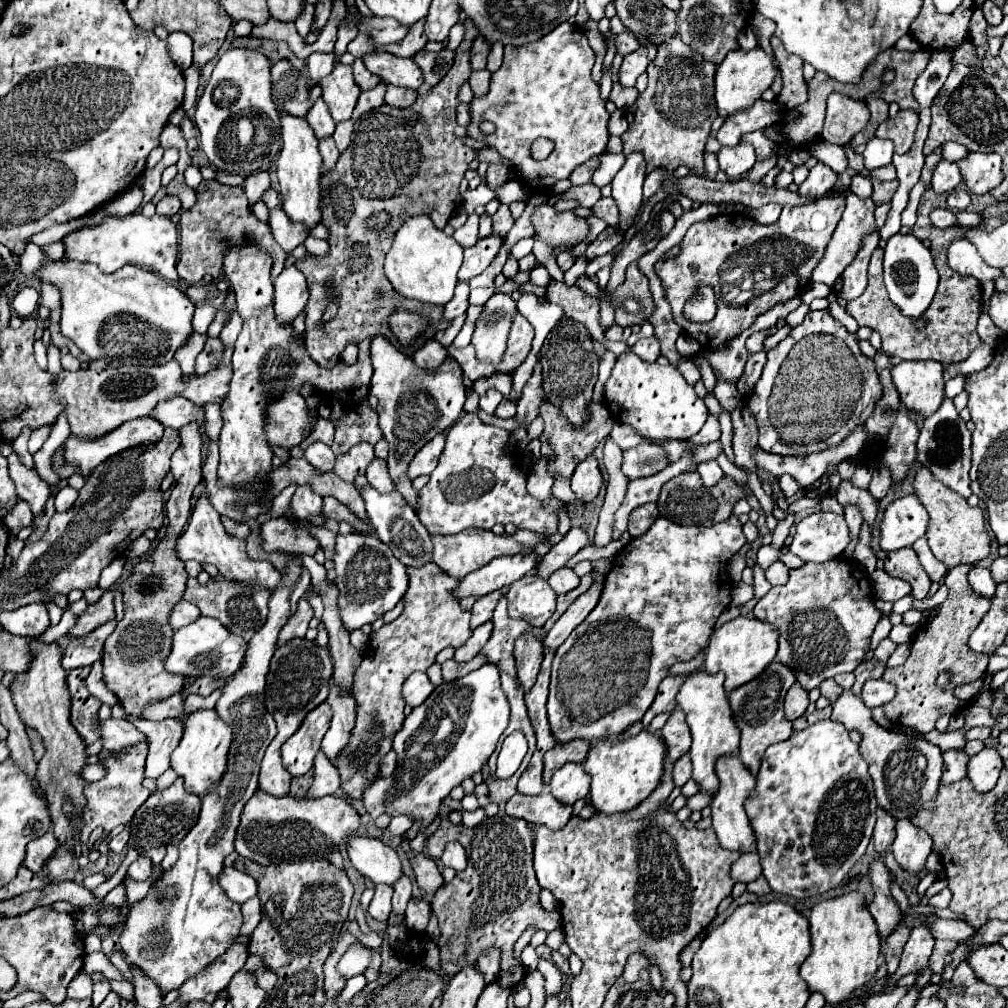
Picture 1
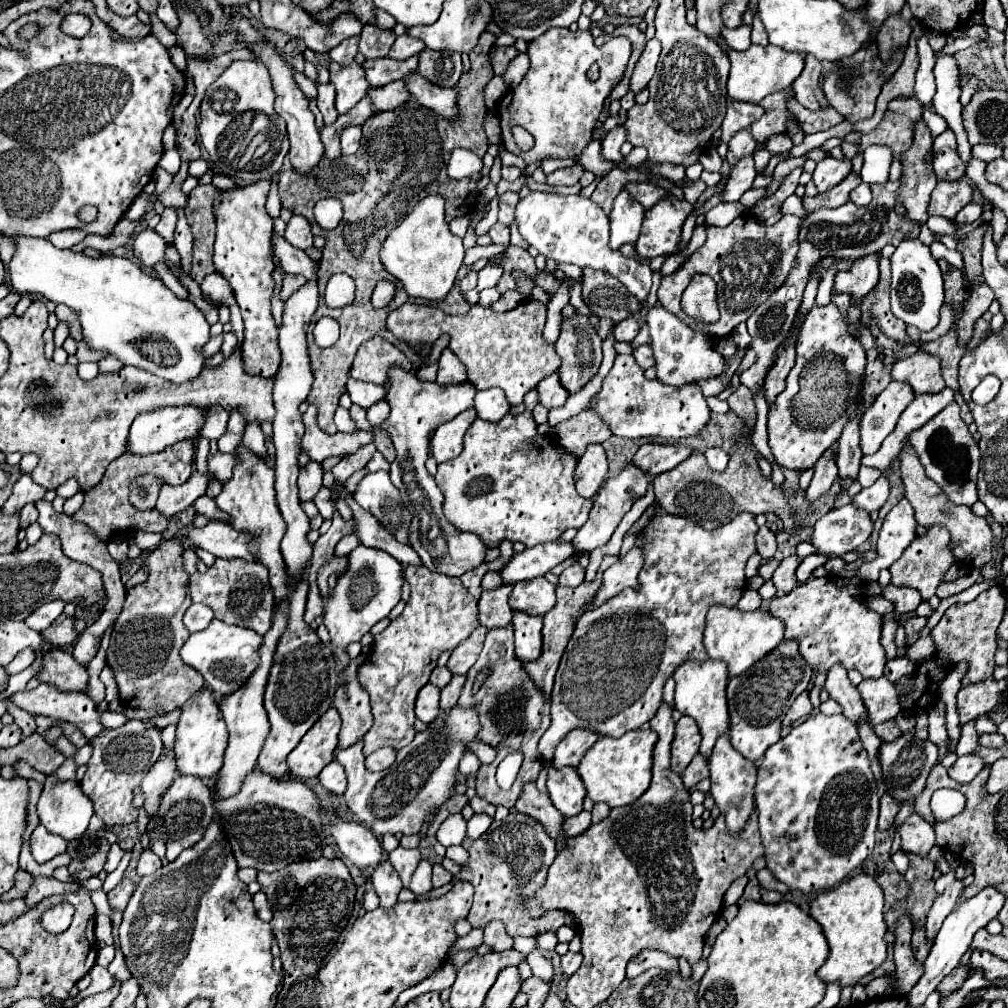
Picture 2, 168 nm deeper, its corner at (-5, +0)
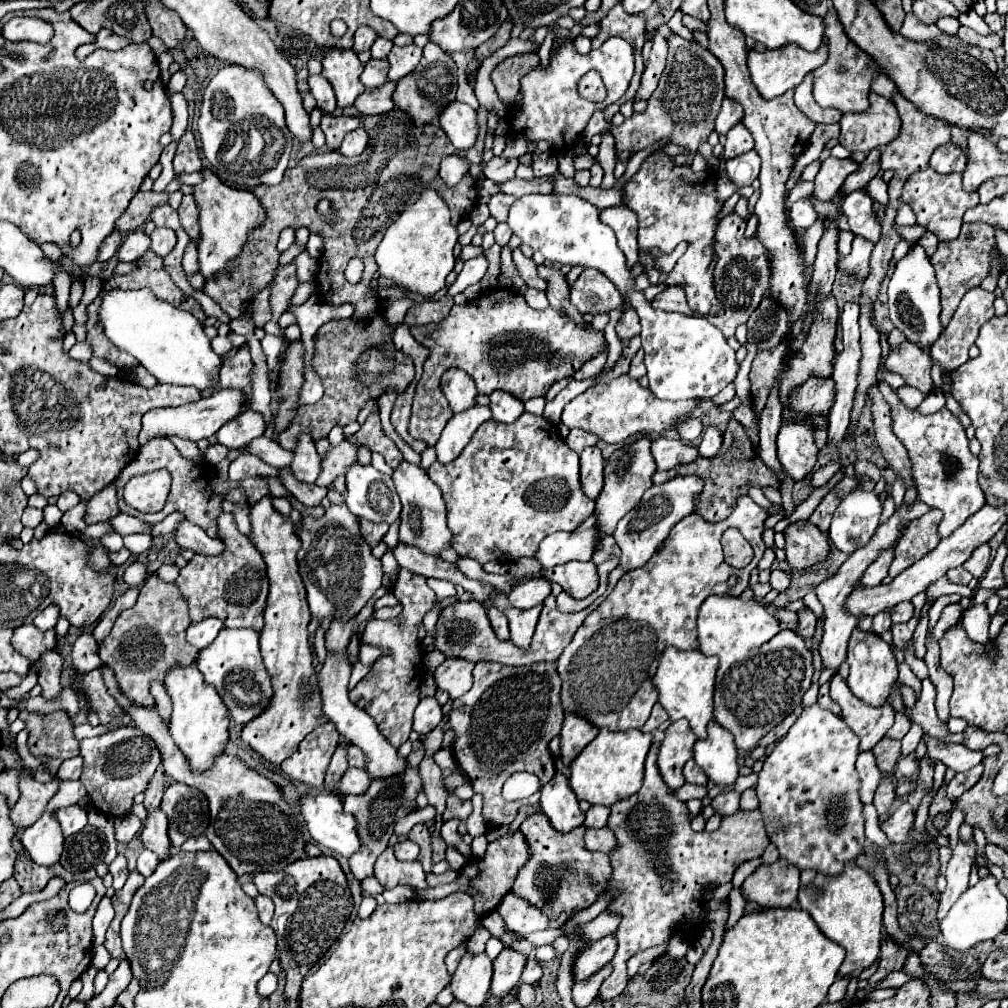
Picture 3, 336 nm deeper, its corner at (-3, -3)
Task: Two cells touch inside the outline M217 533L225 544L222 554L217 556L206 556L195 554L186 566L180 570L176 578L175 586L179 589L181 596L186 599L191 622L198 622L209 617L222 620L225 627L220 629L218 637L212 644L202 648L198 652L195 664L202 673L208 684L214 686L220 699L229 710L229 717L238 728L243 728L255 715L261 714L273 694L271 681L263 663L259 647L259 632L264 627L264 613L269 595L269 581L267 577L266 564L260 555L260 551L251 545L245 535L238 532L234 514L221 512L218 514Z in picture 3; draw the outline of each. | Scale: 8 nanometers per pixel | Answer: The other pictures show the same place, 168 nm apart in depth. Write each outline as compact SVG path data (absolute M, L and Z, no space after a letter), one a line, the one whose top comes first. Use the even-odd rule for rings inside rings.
M222 511L218 514L216 526L217 533L225 544L222 554L195 554L180 570L175 586L187 601L191 622L216 617L227 628L250 628L259 633L264 627L264 613L269 595L266 564L260 551L251 545L245 535L238 532L234 514Z
M223 627L212 644L198 652L195 664L208 684L214 686L229 710L229 717L243 728L255 715L261 714L273 694L271 681L259 647L259 633L250 628Z

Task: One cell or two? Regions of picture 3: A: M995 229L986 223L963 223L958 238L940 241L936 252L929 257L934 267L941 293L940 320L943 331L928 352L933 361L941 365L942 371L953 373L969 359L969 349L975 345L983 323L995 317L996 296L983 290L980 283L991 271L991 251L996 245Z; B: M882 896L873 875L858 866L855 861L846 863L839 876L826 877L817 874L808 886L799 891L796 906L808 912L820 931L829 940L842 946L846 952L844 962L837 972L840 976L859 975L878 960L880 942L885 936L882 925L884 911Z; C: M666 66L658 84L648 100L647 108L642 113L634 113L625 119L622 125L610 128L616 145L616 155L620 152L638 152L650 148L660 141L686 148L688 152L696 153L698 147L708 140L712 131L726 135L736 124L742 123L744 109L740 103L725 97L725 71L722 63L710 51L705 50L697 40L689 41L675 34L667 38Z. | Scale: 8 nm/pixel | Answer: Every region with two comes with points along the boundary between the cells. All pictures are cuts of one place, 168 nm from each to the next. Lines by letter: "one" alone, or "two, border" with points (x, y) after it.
A: two, border (979, 287), (972, 287), (965, 293), (958, 302), (944, 329)
B: one
C: two, border (725, 97), (714, 120), (715, 129)

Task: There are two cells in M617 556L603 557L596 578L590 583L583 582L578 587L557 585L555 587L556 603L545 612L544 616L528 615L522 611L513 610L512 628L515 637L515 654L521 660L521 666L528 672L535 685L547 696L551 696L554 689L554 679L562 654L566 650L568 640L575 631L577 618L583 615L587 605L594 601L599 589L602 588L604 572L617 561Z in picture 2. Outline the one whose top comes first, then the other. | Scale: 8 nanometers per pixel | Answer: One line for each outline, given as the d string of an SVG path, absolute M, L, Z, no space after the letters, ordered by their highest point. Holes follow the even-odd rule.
M612 555L604 556L596 578L590 583L583 582L578 587L573 588L563 585L555 587L556 603L543 616L540 657L533 661L521 660L521 666L545 695L551 696L552 689L554 689L554 679L558 672L558 666L562 660L562 654L566 650L568 640L572 637L572 632L575 631L577 618L583 615L586 606L591 605L594 601L598 590L602 588L604 572L617 561L617 558L617 556Z
M513 610L511 624L515 637L515 654L519 660L538 659L541 652L543 616L528 615L528 613Z

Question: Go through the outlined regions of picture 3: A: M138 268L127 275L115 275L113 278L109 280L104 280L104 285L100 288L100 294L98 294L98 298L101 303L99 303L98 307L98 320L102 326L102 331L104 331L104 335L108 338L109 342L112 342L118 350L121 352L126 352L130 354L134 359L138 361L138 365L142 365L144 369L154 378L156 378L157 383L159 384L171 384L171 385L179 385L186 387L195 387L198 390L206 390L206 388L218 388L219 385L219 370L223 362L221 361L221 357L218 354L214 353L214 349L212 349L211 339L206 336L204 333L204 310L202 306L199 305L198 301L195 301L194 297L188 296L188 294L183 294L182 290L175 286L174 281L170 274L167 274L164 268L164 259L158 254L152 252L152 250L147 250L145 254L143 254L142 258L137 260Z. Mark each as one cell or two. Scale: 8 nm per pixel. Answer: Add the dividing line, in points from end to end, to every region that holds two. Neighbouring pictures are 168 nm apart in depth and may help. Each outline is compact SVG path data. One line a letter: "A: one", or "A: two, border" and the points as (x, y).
A: two, border (104, 284), (107, 288), (146, 287), (162, 300), (186, 309), (202, 323)

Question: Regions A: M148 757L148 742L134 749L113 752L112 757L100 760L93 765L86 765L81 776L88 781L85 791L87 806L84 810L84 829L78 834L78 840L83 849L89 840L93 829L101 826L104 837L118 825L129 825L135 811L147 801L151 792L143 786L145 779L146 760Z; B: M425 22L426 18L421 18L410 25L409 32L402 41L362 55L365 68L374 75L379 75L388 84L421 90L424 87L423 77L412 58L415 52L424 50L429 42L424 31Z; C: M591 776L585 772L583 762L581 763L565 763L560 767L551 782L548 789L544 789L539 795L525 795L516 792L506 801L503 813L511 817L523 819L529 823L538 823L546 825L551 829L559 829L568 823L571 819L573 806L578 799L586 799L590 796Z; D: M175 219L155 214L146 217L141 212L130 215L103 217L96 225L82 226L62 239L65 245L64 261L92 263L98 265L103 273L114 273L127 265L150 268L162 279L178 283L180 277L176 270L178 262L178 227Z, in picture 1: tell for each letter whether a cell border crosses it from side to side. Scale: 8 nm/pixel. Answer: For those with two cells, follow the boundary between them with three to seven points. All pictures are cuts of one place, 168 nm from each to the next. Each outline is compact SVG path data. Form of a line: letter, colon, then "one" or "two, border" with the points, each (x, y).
A: two, border (102, 760), (101, 763), (105, 768), (105, 775), (99, 780), (88, 782)
B: two, border (382, 49), (392, 54), (411, 58)
C: two, border (548, 788), (559, 801), (571, 806)
D: one

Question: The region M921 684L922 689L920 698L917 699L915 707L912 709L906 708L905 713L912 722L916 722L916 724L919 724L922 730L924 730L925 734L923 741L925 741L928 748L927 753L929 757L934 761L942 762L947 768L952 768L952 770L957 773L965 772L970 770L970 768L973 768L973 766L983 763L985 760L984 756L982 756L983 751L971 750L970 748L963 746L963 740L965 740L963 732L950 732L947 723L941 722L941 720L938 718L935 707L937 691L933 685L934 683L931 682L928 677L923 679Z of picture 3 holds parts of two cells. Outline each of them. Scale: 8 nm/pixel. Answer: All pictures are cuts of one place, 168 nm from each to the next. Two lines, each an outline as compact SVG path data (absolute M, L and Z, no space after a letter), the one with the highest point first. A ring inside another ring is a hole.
M928 678L923 679L920 698L917 699L915 707L906 708L906 715L912 721L921 726L924 733L936 738L944 744L963 744L965 736L962 733L950 732L947 723L941 722L937 716L935 702L937 691L934 683Z
M924 734L923 741L927 746L927 753L934 761L942 762L947 768L952 768L954 772L962 773L973 766L983 763L984 756L981 750L971 750L963 744L949 744L938 741L936 738Z

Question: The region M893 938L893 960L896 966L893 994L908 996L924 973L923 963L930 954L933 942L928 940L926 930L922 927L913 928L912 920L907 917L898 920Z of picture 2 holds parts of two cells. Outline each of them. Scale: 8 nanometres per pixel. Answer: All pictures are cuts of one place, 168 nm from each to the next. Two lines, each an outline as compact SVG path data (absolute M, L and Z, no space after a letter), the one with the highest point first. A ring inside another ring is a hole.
M907 917L898 920L893 935L893 960L896 966L896 986L893 987L893 994L908 996L909 991L915 987L924 973L923 963L919 963L912 949L912 934L912 920Z
M922 927L913 928L911 944L916 959L919 959L919 963L924 963L933 946L933 942L926 936L926 930Z

